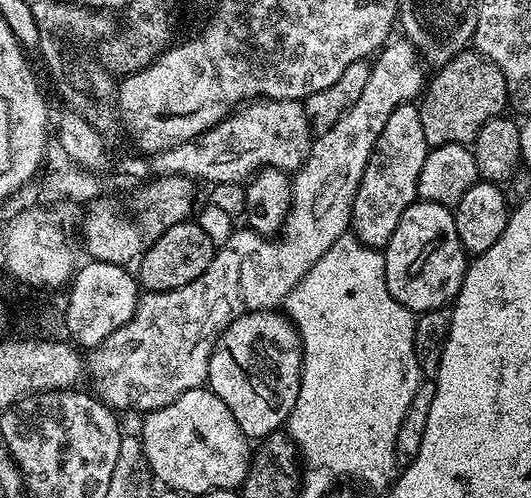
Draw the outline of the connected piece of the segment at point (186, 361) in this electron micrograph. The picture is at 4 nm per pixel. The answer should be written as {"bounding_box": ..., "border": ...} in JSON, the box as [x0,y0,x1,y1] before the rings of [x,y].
{"bounding_box":[84,38,424,414],"border":[[[405,38],[391,39],[389,43],[387,43],[385,47],[373,57],[372,63],[370,64],[370,73],[368,74],[368,83],[365,84],[364,90],[360,94],[360,98],[356,98],[356,102],[353,106],[349,108],[349,110],[347,110],[329,130],[321,133],[321,135],[311,143],[308,158],[302,164],[301,168],[293,173],[290,186],[290,213],[287,214],[285,222],[282,223],[281,235],[277,238],[271,238],[268,236],[261,236],[259,232],[254,231],[254,229],[249,226],[242,226],[242,229],[239,227],[232,232],[230,237],[228,237],[226,244],[221,245],[221,247],[215,251],[212,262],[208,266],[208,270],[204,270],[204,274],[200,274],[200,278],[196,278],[196,282],[188,282],[188,286],[180,286],[176,290],[168,290],[167,292],[146,292],[145,295],[139,299],[136,310],[132,314],[130,321],[124,326],[120,326],[120,330],[116,330],[116,334],[109,336],[104,343],[97,344],[95,348],[89,349],[88,355],[84,360],[84,368],[88,373],[88,376],[91,376],[91,378],[94,379],[95,389],[93,388],[93,391],[102,403],[107,404],[108,407],[115,410],[131,408],[134,412],[145,414],[147,412],[155,412],[157,408],[168,406],[173,400],[180,398],[180,394],[184,394],[193,388],[203,387],[203,385],[207,383],[210,375],[212,350],[216,346],[216,342],[220,338],[222,331],[236,318],[240,318],[249,312],[264,312],[277,309],[279,305],[285,301],[286,295],[298,285],[300,278],[304,278],[304,274],[308,274],[308,270],[312,270],[312,266],[320,259],[320,257],[322,257],[324,250],[328,250],[328,246],[332,246],[332,242],[336,242],[336,238],[343,236],[343,234],[351,227],[350,215],[352,214],[352,206],[354,205],[354,199],[356,198],[356,190],[360,186],[360,178],[364,178],[364,170],[368,166],[368,158],[374,152],[374,147],[378,141],[380,130],[384,130],[384,122],[388,122],[388,114],[392,114],[392,110],[396,106],[411,103],[411,101],[423,91],[424,76],[422,80],[422,68],[424,69],[423,61],[420,59],[418,51],[416,51],[410,44],[409,40]]]}

